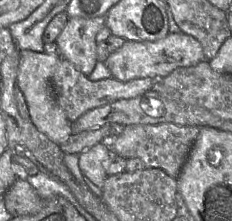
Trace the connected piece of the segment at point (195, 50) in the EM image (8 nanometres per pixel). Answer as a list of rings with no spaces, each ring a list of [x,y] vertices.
[[[169,33],[164,38],[153,42],[125,41],[116,51],[104,61],[112,77],[128,82],[135,79],[152,78],[160,80],[180,67],[194,66],[205,60],[202,45],[190,35]]]

